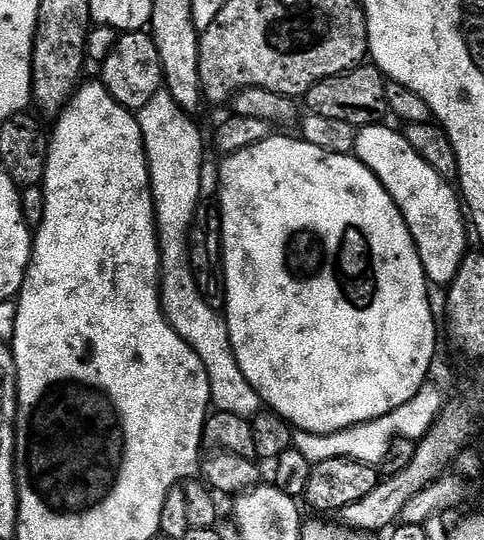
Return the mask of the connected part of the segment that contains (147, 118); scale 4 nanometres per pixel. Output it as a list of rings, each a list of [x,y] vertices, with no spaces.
[[[166,88],[157,92],[145,108],[137,111],[141,136],[145,140],[147,163],[151,173],[151,195],[155,201],[155,228],[159,231],[159,265],[161,270],[161,297],[163,299],[163,314],[167,323],[201,356],[201,364],[205,364],[205,372],[211,385],[211,406],[221,412],[233,412],[233,416],[241,416],[248,420],[260,413],[259,394],[245,380],[245,372],[237,364],[233,352],[233,344],[229,336],[224,315],[211,307],[201,296],[197,288],[197,280],[191,271],[191,256],[189,253],[189,235],[195,219],[195,209],[199,207],[203,190],[203,134],[195,127],[193,119],[187,115],[184,107],[178,106],[173,96]]]

